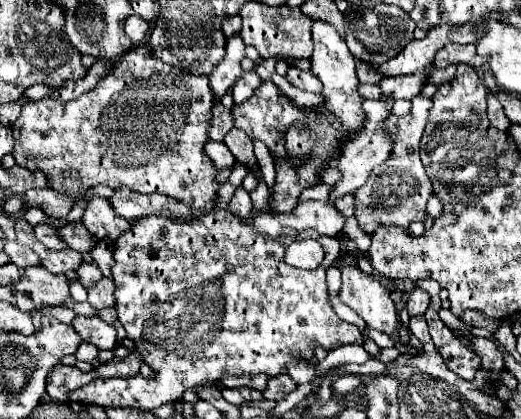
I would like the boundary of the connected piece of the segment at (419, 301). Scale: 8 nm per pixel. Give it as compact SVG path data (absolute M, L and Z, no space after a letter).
M415 285L415 289L409 293L405 305L409 309L409 315L421 315L429 307L429 293L423 291L419 285Z

